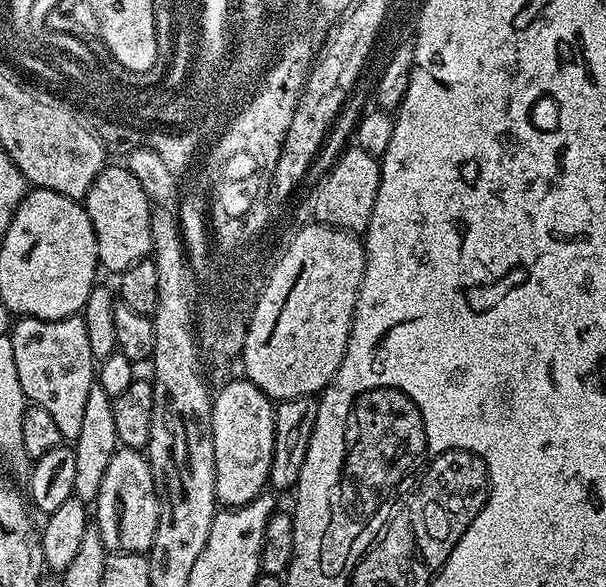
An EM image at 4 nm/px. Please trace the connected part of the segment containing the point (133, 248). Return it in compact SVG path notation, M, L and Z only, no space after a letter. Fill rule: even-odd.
M105 166L97 174L93 186L85 197L89 222L93 222L93 234L97 238L99 263L112 274L118 274L137 262L148 259L151 250L151 214L153 202L141 190L141 182L125 166Z

